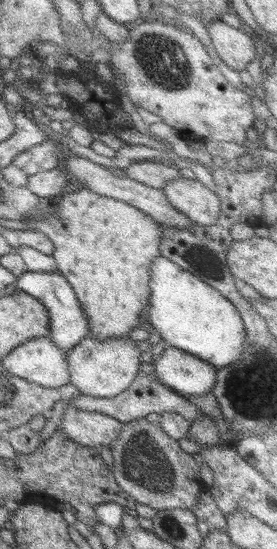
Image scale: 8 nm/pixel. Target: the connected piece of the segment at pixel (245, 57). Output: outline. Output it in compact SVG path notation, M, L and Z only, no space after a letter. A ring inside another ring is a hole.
M223 21L208 24L208 36L218 58L233 70L246 70L246 65L259 58L254 40L242 29L233 28Z

